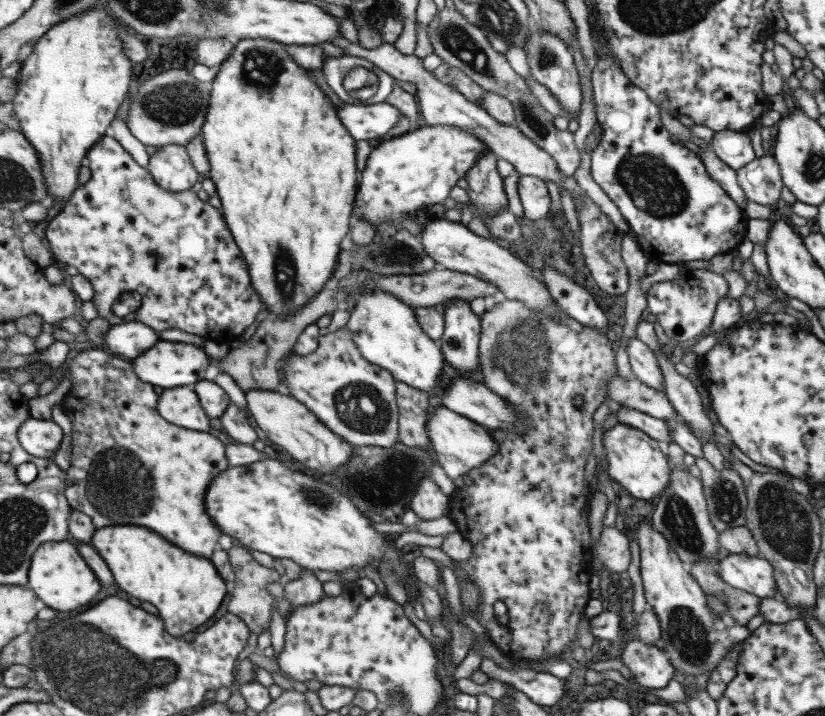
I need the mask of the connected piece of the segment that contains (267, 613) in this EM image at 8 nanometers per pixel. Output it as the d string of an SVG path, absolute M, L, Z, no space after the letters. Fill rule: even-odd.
M233 546L226 551L228 562L234 573L234 583L232 586L231 596L227 602L226 610L228 614L237 616L241 623L245 624L249 633L256 634L268 630L271 620L271 606L276 604L275 612L277 612L277 603L266 590L269 583L278 582L280 575L274 568L265 568L261 564L255 562L250 555L249 550L244 547Z

